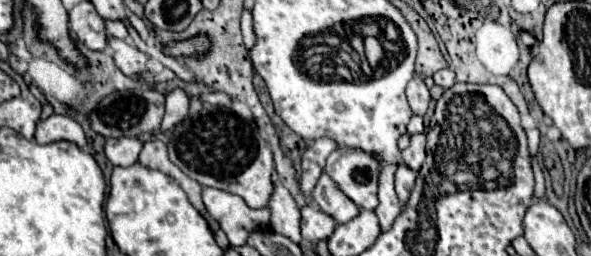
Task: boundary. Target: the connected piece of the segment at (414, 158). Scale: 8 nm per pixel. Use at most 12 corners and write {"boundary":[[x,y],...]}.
{"boundary":[[412,134],[402,162],[412,170],[422,166],[426,134]]}

